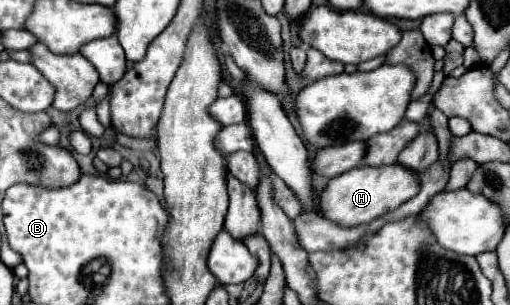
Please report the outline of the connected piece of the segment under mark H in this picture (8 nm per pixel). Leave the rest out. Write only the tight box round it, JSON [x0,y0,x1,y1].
[320,165,420,227]

